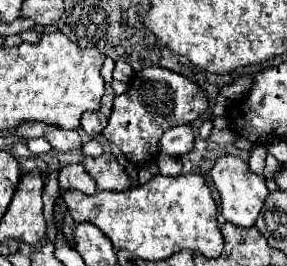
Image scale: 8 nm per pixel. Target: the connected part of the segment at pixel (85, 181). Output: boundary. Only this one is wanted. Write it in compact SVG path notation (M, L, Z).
M71 164L71 166L61 168L59 184L61 184L63 190L79 190L79 192L83 192L87 196L97 192L95 182L91 180L91 176L87 176L87 172L85 172L85 168L81 164Z

